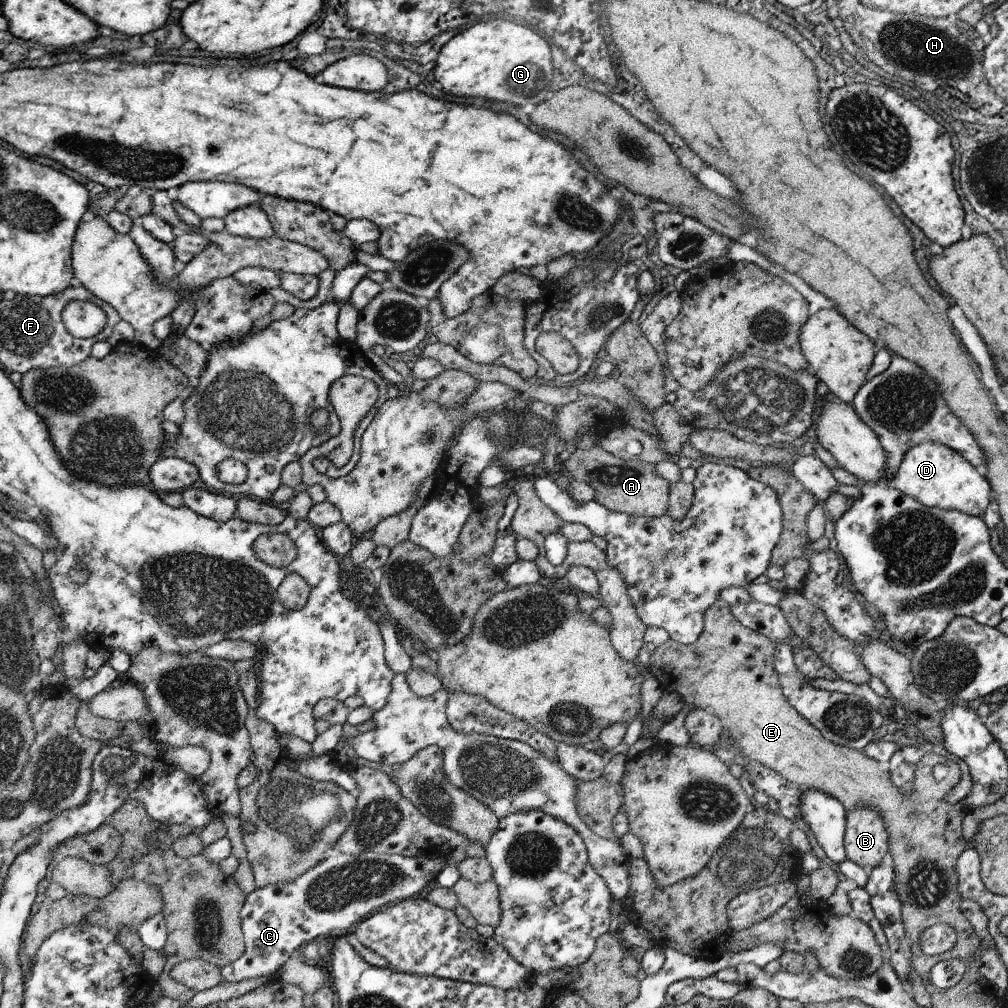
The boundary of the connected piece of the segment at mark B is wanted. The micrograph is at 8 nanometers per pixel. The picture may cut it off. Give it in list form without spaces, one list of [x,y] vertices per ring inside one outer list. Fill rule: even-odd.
[[[856,805],[846,812],[843,841],[847,859],[871,870],[889,849],[885,820],[878,809],[868,805]]]

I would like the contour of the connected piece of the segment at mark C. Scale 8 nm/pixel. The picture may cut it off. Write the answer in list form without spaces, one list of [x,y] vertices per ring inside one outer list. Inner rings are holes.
[[[370,850],[350,856],[338,852],[321,860],[293,881],[256,888],[248,895],[240,912],[245,951],[240,958],[220,968],[222,981],[235,983],[247,978],[272,976],[304,943],[314,939],[339,936],[352,924],[369,917],[376,908],[380,910],[390,904],[418,896],[446,866],[447,856],[405,857],[396,854],[378,854]]]

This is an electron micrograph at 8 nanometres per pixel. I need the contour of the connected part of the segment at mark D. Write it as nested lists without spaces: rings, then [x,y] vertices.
[[[922,443],[908,451],[896,474],[886,482],[927,507],[980,517],[993,501],[993,490],[985,476],[978,473],[958,451],[938,443]]]

